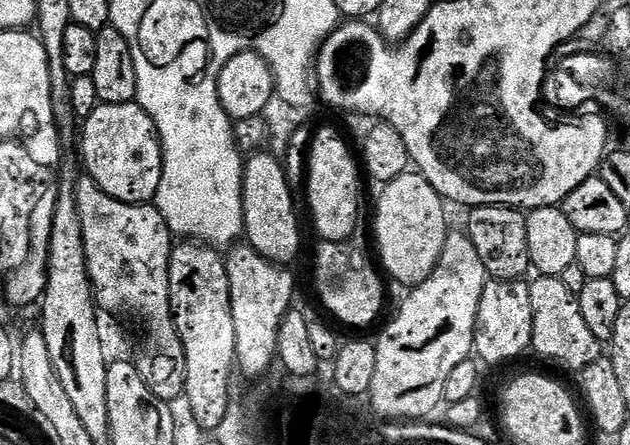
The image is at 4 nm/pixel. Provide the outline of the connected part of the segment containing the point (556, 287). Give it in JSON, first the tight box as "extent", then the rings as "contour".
{"extent":[528,276,603,371],"contour":[[[534,276],[534,281],[528,282],[529,299],[531,303],[531,315],[533,316],[533,343],[532,352],[537,352],[539,356],[546,357],[549,361],[554,361],[557,365],[562,365],[565,369],[580,371],[587,368],[591,363],[595,363],[603,355],[603,345],[591,335],[587,328],[587,323],[583,320],[583,315],[579,312],[577,294],[567,291],[563,287],[560,277]]]}

